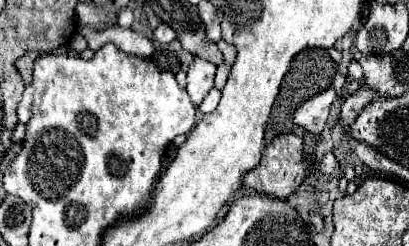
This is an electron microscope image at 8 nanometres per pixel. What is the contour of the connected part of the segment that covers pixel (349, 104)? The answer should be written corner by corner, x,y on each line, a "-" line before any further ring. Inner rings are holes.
365,85
365,87
361,87
355,95
347,97
347,99
343,101
340,112
343,127
347,128
355,121
357,113
359,113
367,103
371,103
373,95
375,95
375,89
367,89
367,85

